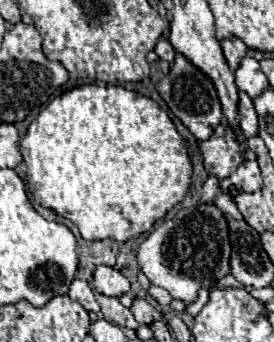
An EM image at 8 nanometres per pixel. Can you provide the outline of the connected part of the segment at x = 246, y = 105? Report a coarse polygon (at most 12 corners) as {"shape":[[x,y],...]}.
{"shape":[[240,92],[238,112],[244,138],[258,134],[252,98]]}

